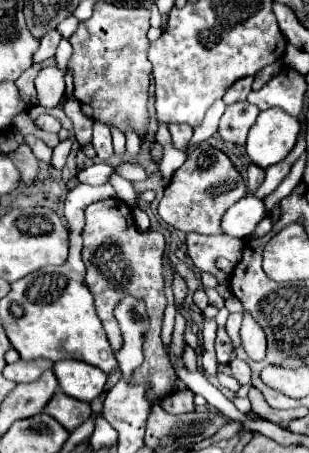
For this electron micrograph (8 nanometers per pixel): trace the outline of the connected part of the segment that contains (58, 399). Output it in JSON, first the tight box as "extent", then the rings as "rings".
{"extent":[43,391,91,431],"rings":[[[57,391],[55,397],[51,397],[51,401],[45,405],[43,413],[51,415],[55,421],[59,421],[67,431],[73,431],[89,419],[91,407],[89,407],[89,403],[71,399],[63,391]]]}

